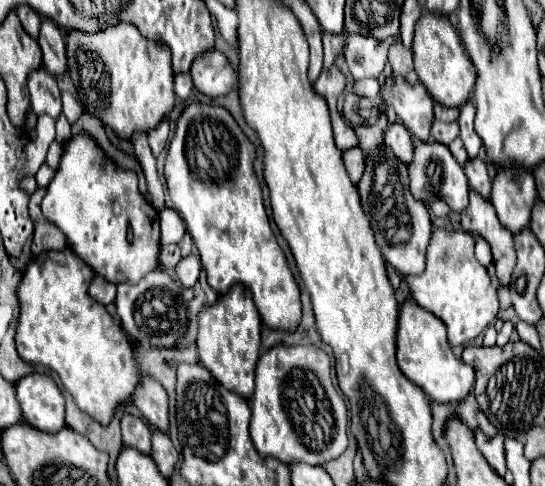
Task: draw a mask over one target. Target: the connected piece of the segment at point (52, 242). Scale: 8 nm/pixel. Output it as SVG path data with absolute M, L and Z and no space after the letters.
M36 188L36 192L30 196L30 216L34 220L34 244L32 244L32 254L38 256L42 252L50 252L50 250L64 250L66 248L66 236L62 234L62 230L54 224L50 224L40 210L40 202L42 202L44 190Z

